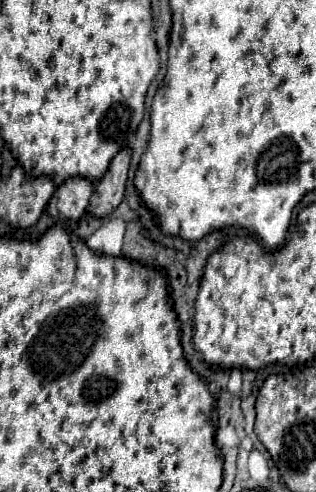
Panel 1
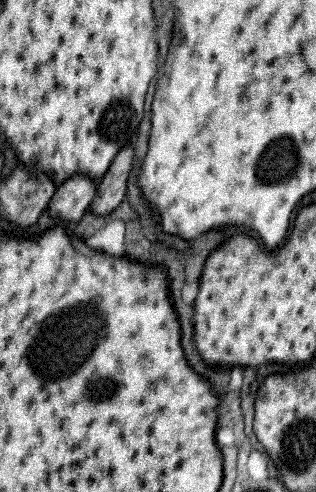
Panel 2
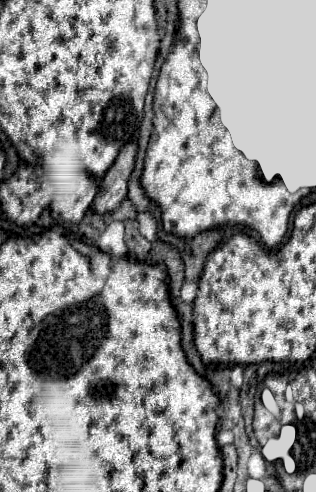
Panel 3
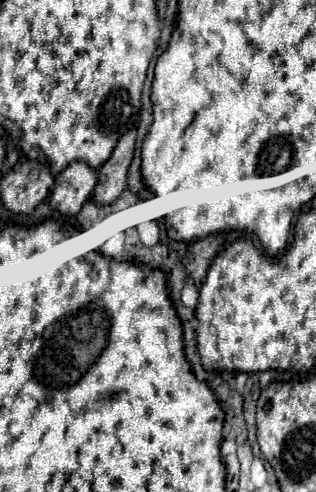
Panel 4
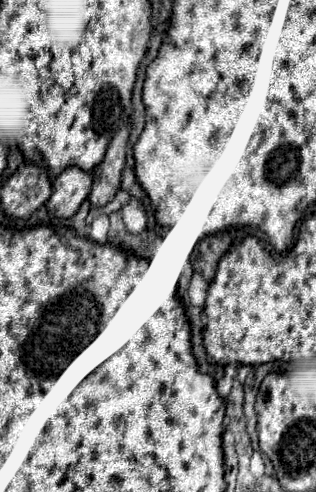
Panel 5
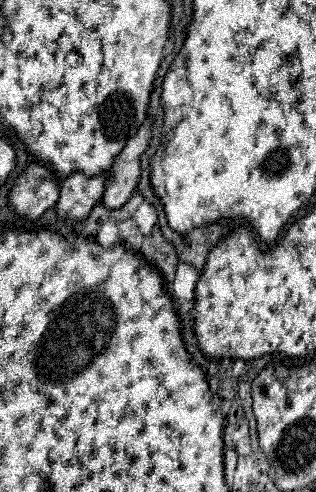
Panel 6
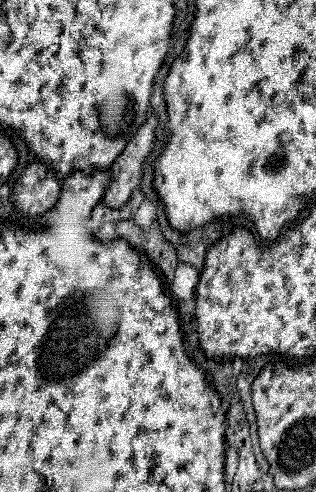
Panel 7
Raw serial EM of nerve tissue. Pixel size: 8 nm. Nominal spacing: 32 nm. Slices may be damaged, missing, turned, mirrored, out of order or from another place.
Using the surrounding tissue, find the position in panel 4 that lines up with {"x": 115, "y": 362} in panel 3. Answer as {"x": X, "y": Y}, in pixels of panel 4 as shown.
{"x": 117, "y": 367}

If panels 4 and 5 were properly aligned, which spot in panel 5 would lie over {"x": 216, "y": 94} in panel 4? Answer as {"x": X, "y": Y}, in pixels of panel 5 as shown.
{"x": 210, "y": 99}

